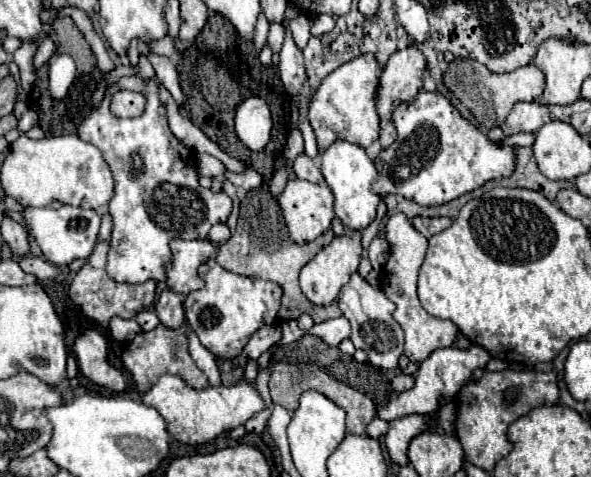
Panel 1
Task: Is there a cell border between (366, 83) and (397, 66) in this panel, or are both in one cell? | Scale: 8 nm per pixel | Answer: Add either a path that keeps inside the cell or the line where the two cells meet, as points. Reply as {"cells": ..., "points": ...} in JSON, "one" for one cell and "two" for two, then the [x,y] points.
{"cells":"two","points":[[379,139],[380,118],[379,113],[377,112],[376,99],[378,94],[379,80],[382,74],[381,66]]}

